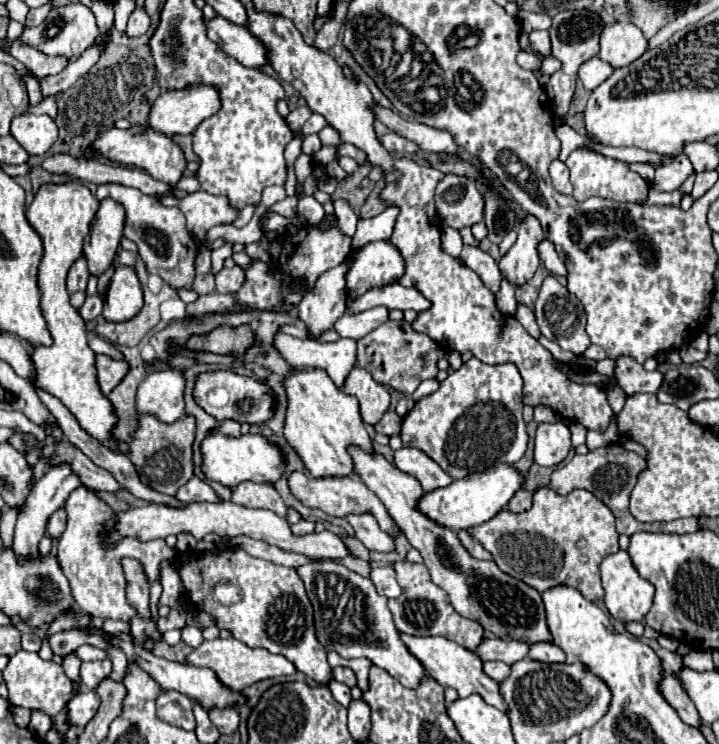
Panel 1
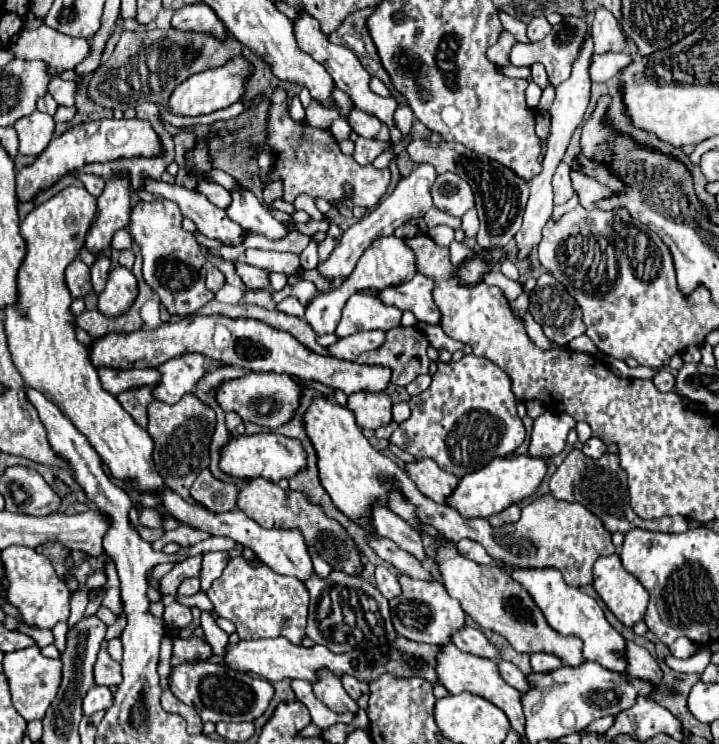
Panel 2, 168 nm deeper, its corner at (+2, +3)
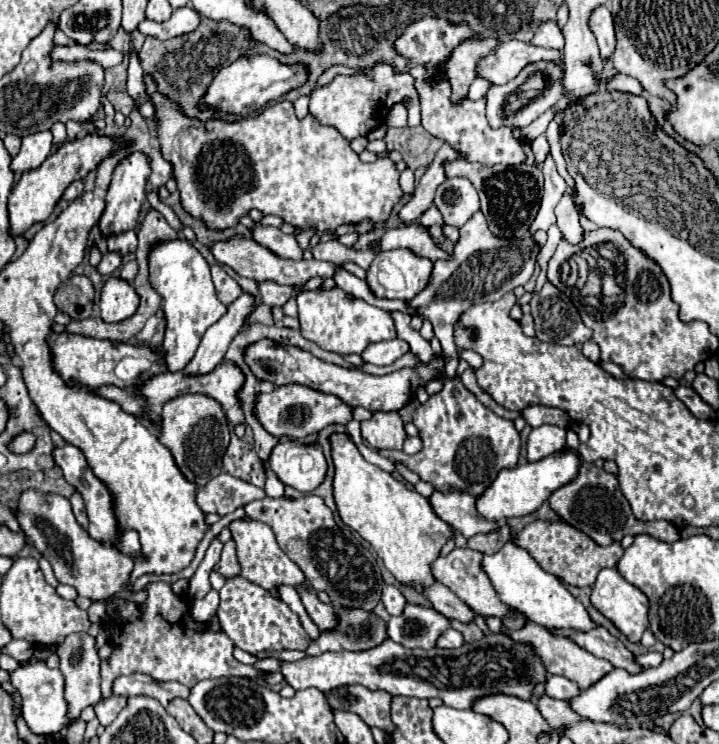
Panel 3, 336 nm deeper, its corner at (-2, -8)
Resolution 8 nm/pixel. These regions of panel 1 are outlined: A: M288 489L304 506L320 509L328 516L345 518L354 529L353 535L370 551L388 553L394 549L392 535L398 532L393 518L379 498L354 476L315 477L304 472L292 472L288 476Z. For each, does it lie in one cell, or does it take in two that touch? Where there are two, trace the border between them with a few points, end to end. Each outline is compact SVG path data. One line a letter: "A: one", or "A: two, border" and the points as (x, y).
A: two, border (344, 517), (347, 514), (368, 511), (378, 526), (391, 535)

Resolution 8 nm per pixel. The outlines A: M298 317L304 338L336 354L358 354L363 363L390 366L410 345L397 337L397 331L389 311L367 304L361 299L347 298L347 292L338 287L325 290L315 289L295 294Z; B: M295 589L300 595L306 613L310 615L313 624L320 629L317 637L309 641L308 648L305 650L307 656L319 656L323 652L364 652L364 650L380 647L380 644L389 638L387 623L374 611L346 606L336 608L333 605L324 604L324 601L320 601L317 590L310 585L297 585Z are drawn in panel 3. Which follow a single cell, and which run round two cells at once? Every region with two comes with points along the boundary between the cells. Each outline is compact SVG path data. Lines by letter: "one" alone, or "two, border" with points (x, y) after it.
A: two, border (396, 337), (370, 343), (358, 354)
B: two, border (336, 608), (334, 612), (335, 623), (330, 628), (320, 630)

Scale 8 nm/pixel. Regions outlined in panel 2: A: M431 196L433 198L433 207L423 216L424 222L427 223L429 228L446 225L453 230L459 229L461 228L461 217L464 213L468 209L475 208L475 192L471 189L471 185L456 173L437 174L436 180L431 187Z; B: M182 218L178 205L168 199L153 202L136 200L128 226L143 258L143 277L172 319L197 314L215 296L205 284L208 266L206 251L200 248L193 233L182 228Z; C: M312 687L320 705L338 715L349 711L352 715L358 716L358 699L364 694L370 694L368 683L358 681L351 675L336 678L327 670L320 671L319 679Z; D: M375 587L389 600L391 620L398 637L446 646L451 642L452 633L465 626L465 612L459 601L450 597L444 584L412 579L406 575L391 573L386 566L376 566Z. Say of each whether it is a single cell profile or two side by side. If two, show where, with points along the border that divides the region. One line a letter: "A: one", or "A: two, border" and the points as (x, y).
A: two, border (433, 207), (436, 206), (460, 218)
B: one
C: two, border (341, 678), (343, 688), (357, 701)
D: two, border (399, 575), (398, 583), (401, 593), (389, 600)

